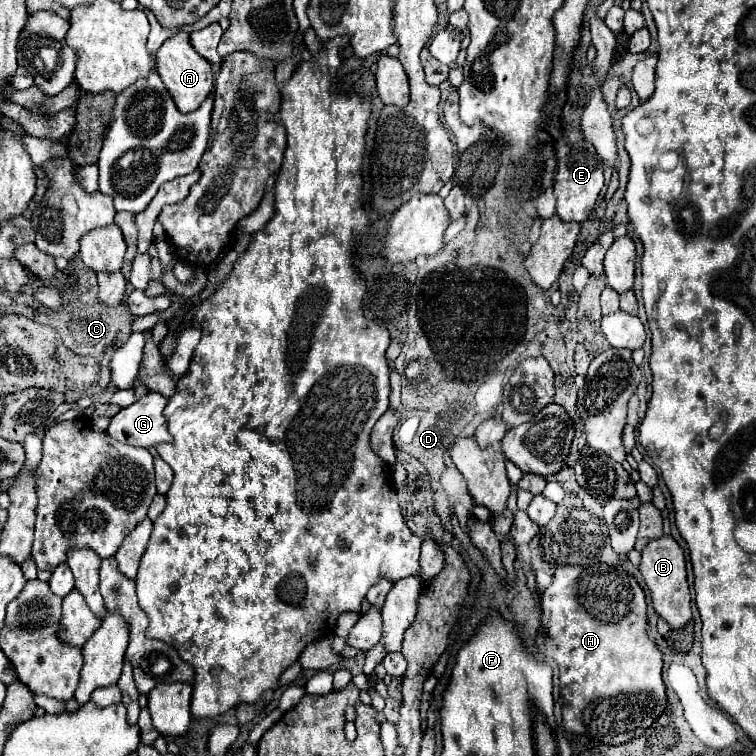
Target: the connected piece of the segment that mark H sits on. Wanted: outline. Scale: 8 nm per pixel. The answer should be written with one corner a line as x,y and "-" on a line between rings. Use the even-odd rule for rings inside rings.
599,564
599,566
559,566
553,574
551,586
541,594
542,622
545,622
545,632
539,634
539,640
546,638
546,646
539,646
539,650
553,658
559,664
561,670
561,694
563,694
563,728
573,732
573,734
583,734
591,740
597,740
601,744
627,744
635,738
639,738
665,710
667,706
667,694
665,694
665,684
661,678
663,670
663,654
655,646
655,642
649,640
647,636
647,604
645,604
645,592
637,584
637,580
623,572
621,568

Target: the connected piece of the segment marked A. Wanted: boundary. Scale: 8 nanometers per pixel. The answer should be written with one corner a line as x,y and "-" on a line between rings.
179,32
175,36
171,36
155,54
157,58
157,72
163,80
163,84
167,86
169,94
175,100
175,106
179,108
179,112
187,114
187,112
195,112
195,108
199,108
199,104
203,104
203,100
207,96
211,96
213,88
215,88
215,74
213,68
207,60
203,60
193,46
189,44
189,34

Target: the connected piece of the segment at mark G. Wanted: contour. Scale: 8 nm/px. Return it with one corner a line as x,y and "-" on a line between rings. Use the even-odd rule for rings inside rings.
147,392
135,404
123,408
109,424
107,432
125,444
151,448
159,442
171,442
165,410
167,398
159,392

